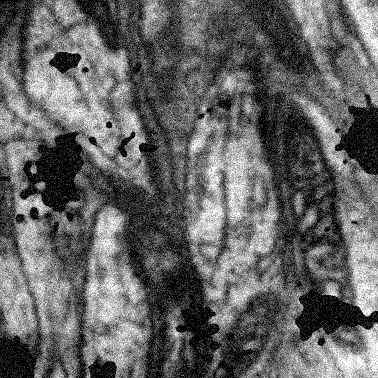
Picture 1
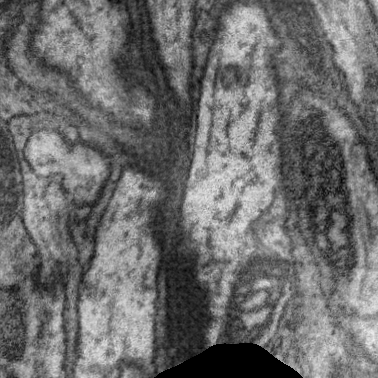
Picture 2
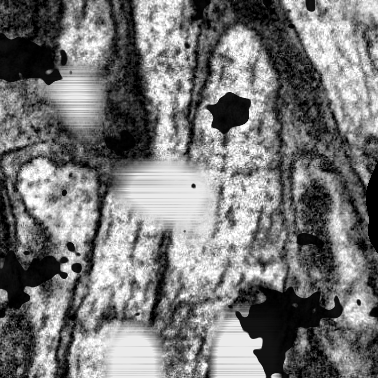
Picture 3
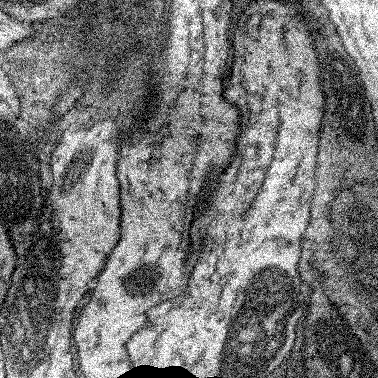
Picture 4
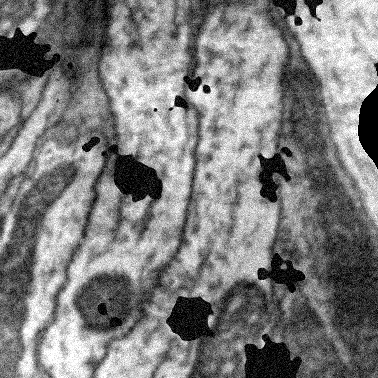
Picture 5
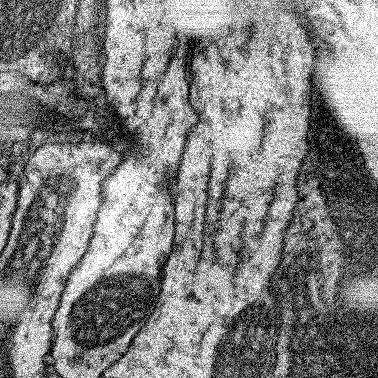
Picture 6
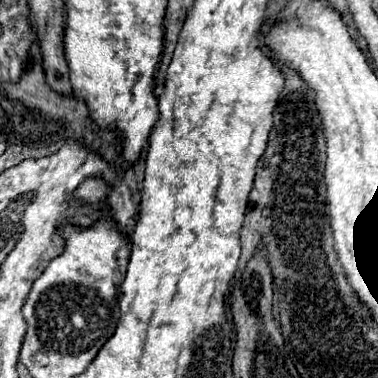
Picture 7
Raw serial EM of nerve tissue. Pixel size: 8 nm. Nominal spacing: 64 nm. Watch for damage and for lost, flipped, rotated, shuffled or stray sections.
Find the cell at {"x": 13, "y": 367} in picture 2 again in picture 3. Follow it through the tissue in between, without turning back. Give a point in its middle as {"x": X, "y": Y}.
{"x": 20, "y": 354}

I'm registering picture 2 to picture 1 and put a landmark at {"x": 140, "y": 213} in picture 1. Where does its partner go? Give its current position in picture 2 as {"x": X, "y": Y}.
{"x": 156, "y": 184}

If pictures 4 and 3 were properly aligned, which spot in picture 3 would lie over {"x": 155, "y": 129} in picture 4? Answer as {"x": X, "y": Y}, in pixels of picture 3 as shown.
{"x": 142, "y": 158}

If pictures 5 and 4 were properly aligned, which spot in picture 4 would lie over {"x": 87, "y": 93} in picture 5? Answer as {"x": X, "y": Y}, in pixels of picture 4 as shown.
{"x": 123, "y": 77}

